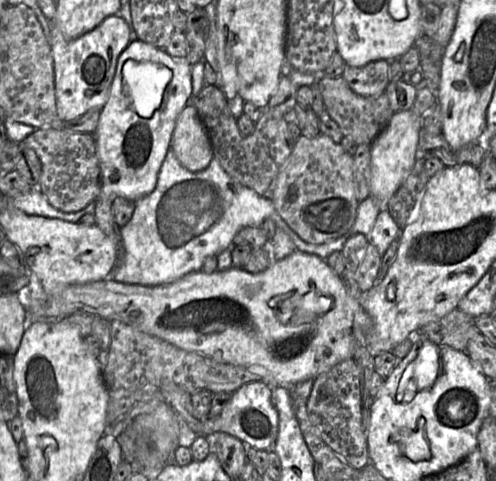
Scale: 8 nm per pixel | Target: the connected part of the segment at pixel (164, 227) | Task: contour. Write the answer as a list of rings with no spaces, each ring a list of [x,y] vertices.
[[[170,148],[160,167],[155,189],[150,194],[135,201],[135,208],[130,221],[120,228],[122,241],[119,259],[117,258],[117,265],[107,279],[143,286],[169,284],[191,272],[201,270],[206,257],[217,256],[222,251],[236,246],[233,245],[233,239],[240,229],[243,227],[260,227],[267,218],[271,218],[276,227],[290,236],[297,250],[326,260],[333,252],[342,251],[347,240],[357,233],[367,236],[369,242],[369,235],[381,210],[383,210],[383,202],[370,195],[359,203],[355,222],[348,232],[329,242],[307,243],[279,216],[271,200],[231,178],[215,157],[204,170],[191,172],[180,164]]]

